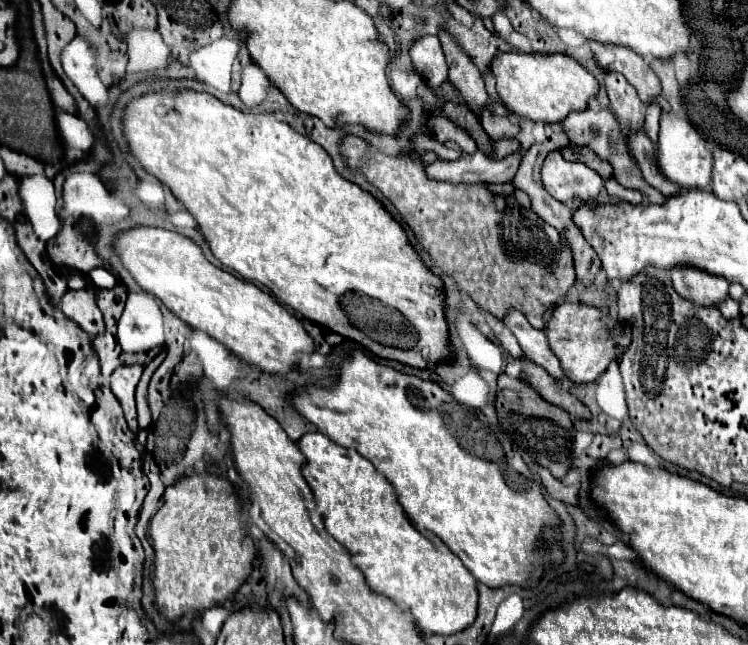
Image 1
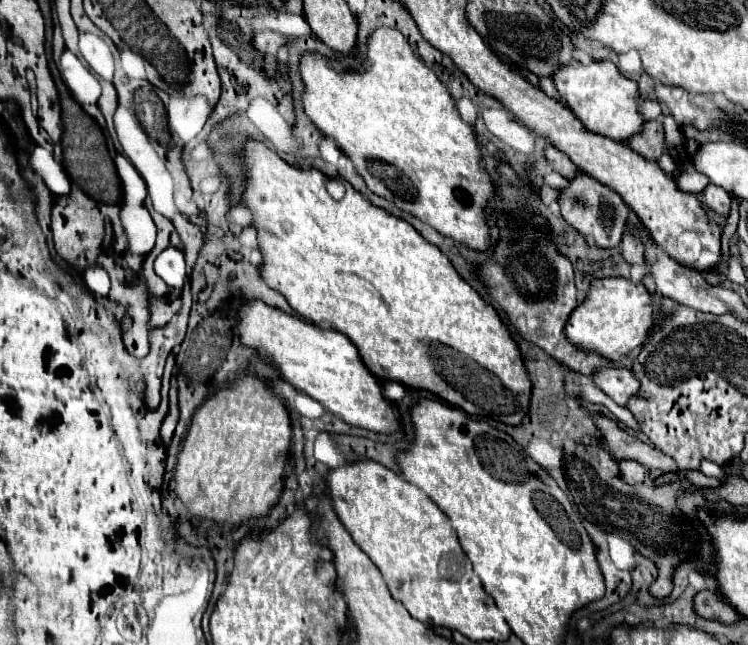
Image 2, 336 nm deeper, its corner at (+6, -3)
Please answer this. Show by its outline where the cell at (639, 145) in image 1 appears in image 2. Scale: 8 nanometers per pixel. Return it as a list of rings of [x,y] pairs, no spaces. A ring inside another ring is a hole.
[[[709,183],[709,185],[703,189],[703,199],[705,199],[707,207],[713,209],[715,213],[719,213],[719,215],[727,215],[727,213],[729,213],[731,195],[729,195],[725,189]]]

